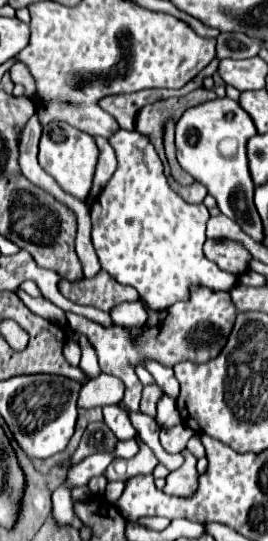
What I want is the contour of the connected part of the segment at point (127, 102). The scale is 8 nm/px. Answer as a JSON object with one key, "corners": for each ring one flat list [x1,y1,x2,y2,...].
{"corners":[[215,58,194,80,190,80,180,90,140,90,140,92,132,92,132,94,106,96,106,98,98,100,98,104,102,110,106,110,110,116,114,116,122,128,134,128,136,114,142,106,154,104,154,102,170,98,170,96,186,96,188,92,203,86,204,78,211,77,218,70,219,62,220,60]]}

